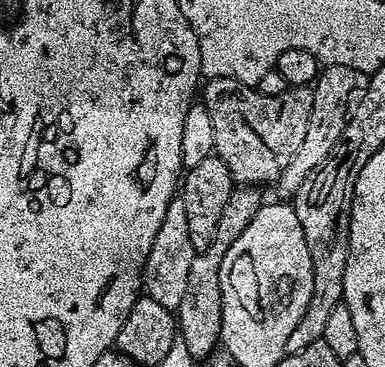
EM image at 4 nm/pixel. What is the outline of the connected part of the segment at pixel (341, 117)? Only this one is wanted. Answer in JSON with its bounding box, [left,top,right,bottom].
[276,65,369,200]

